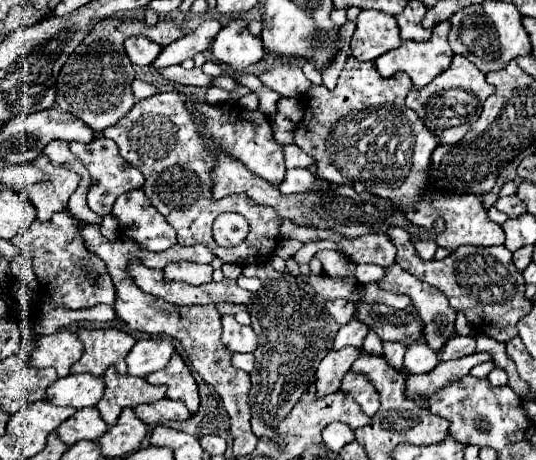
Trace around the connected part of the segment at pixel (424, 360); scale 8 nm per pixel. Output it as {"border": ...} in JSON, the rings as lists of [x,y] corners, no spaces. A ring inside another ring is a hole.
{"border":[[[425,341],[413,343],[407,347],[405,353],[405,369],[409,373],[431,373],[433,367],[439,365],[439,359],[433,349],[427,347]]]}

